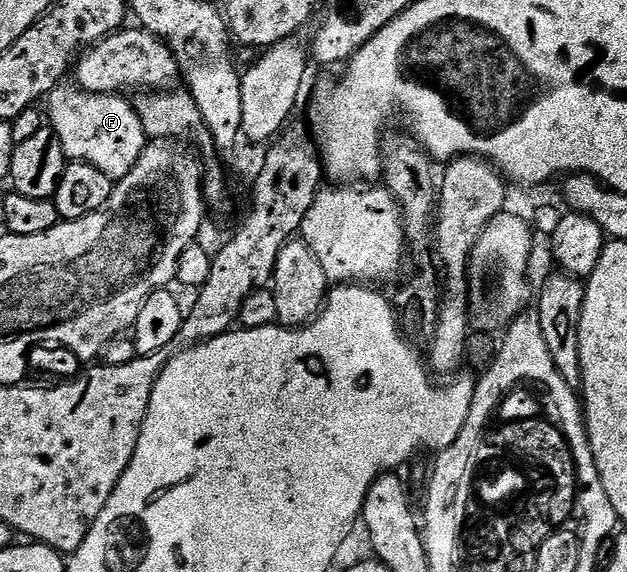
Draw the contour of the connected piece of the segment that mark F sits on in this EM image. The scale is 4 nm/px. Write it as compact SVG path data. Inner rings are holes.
M62 84L49 93L45 104L49 106L45 110L49 126L59 138L66 159L93 165L114 182L131 172L147 147L142 120L132 103L122 95L95 95L76 86Z

